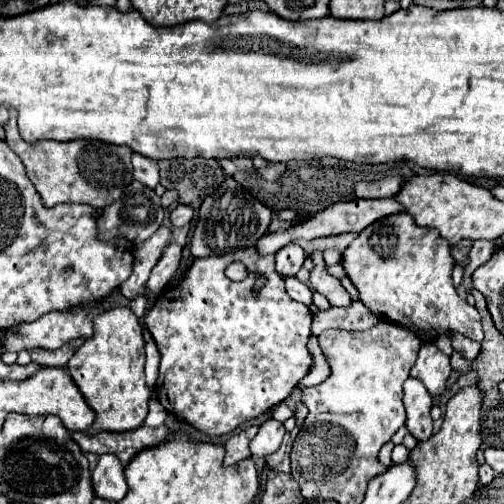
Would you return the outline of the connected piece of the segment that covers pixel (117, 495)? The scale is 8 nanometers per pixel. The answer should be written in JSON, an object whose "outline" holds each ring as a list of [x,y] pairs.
{"outline":[[[100,455],[100,461],[92,473],[92,485],[96,497],[120,501],[126,495],[128,483],[124,475],[124,465],[116,455]]]}

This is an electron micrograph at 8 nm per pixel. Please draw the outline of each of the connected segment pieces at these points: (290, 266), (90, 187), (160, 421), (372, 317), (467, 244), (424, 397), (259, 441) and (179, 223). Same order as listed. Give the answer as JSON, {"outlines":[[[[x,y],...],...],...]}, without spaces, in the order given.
{"outlines":[[[[288,243],[284,245],[278,253],[276,253],[276,271],[282,275],[282,277],[288,277],[288,275],[296,275],[298,269],[302,267],[306,259],[306,253],[300,245],[296,243]]],[[[11,109],[8,127],[4,127],[6,143],[26,165],[28,177],[34,183],[36,191],[42,195],[46,207],[54,207],[58,203],[82,203],[94,209],[104,209],[112,205],[134,181],[130,147],[78,140],[44,140],[34,145],[24,143],[24,139],[20,139],[20,133],[16,131],[16,118],[16,110]]],[[[150,399],[150,411],[148,411],[148,417],[146,417],[144,425],[148,425],[148,427],[160,427],[160,425],[164,425],[166,417],[168,417],[166,409],[158,401]]],[[[362,301],[350,303],[350,307],[330,307],[328,311],[318,311],[314,313],[312,321],[312,333],[320,335],[326,329],[346,329],[346,331],[360,331],[360,329],[370,329],[380,325],[384,321],[378,313],[368,309]]],[[[462,239],[460,243],[456,243],[456,245],[452,247],[452,257],[454,257],[456,263],[458,263],[460,267],[464,267],[464,269],[466,269],[466,265],[468,265],[468,261],[470,261],[470,247],[472,247],[472,241],[468,241],[468,239]]],[[[408,377],[404,383],[404,407],[406,407],[406,427],[418,439],[426,441],[432,435],[432,395],[420,383],[420,379]]],[[[268,419],[266,423],[260,425],[260,431],[250,441],[250,453],[258,455],[258,457],[266,457],[266,455],[276,453],[282,445],[284,433],[286,433],[286,429],[284,429],[282,423],[274,421],[274,419]]],[[[182,203],[170,213],[170,219],[172,219],[172,225],[174,225],[174,227],[184,227],[184,225],[188,225],[188,223],[192,221],[192,217],[194,217],[194,209],[188,207],[188,205],[182,205]]]]}

